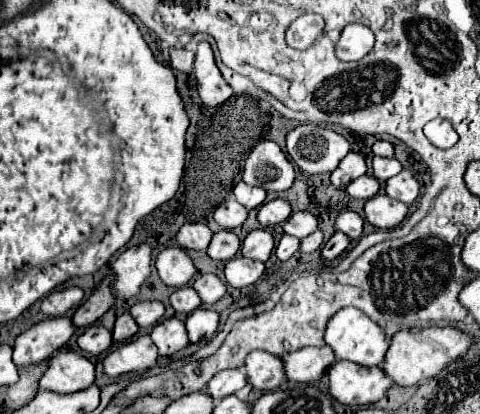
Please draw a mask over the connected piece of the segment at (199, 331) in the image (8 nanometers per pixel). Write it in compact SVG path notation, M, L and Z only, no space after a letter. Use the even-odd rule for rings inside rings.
M196 309L186 319L186 331L190 343L200 343L204 339L212 339L218 329L218 313L210 309Z

